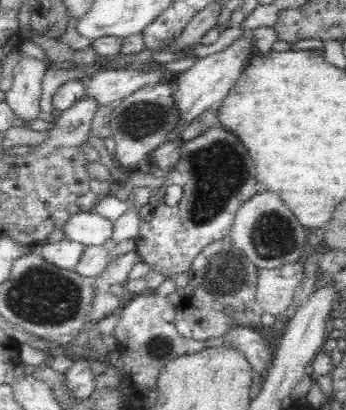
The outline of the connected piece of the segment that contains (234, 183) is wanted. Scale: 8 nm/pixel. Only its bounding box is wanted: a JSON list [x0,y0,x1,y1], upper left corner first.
[134,123,260,277]

